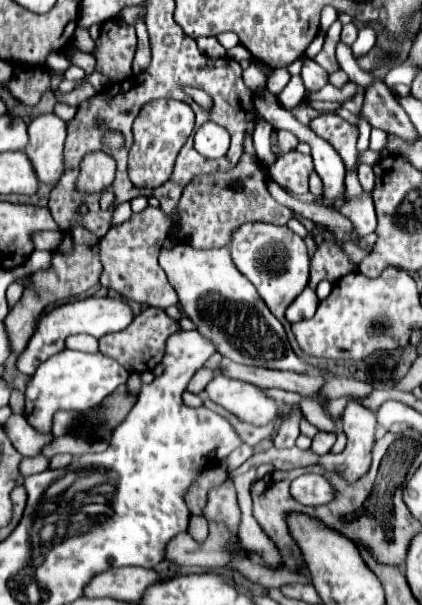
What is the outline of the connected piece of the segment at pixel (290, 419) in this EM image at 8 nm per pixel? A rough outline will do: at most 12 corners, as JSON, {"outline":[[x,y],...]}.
{"outline":[[299,412],[287,414],[273,440],[275,448],[293,448],[299,436]]}

